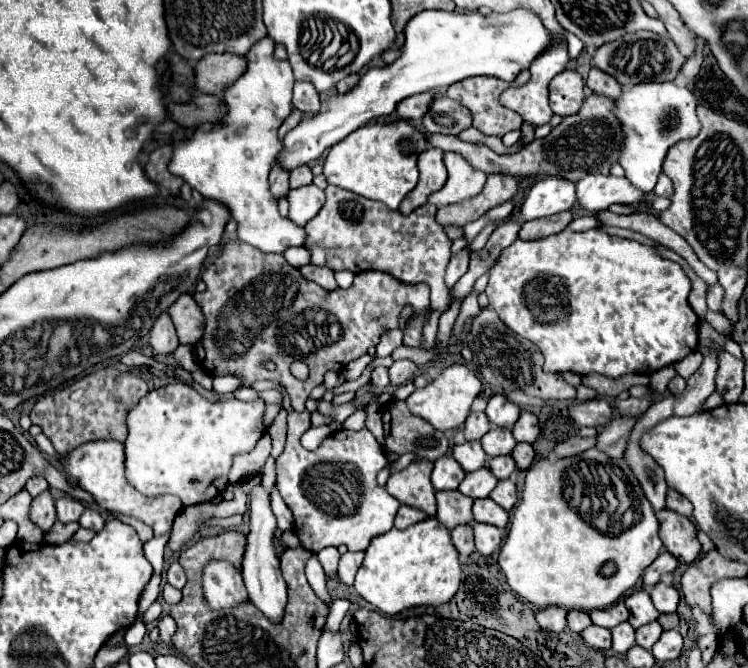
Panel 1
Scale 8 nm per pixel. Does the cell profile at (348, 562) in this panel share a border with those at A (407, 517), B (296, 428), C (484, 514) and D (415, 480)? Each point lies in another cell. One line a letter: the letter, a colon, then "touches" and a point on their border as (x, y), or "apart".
A: apart
B: touches (355, 550)
C: apart
D: apart

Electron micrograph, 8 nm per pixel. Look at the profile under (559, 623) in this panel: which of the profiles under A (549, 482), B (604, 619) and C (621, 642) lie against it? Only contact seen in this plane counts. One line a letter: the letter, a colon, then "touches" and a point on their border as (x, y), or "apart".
A: touches (552, 605)
B: apart
C: apart

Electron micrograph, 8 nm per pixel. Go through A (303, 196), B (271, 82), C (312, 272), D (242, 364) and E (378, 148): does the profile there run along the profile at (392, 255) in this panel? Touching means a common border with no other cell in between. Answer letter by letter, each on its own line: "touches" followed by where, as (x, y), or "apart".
A: touches (318, 211)
B: touches (305, 235)
C: touches (322, 266)
D: touches (401, 281)
E: touches (364, 197)

